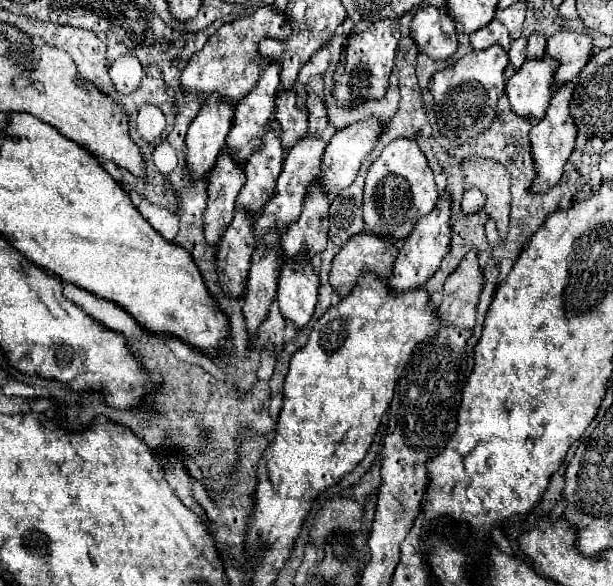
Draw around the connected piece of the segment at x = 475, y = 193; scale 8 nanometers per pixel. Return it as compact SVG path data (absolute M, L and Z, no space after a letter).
M467 190L463 200L461 200L461 210L463 214L477 214L481 208L485 206L485 194L481 194L481 190Z

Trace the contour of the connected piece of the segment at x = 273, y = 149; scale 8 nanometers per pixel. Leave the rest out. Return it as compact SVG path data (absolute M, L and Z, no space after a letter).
M271 130L263 136L261 146L245 162L247 182L239 192L237 206L245 206L251 214L257 214L273 196L277 178L285 162L285 148L279 138L279 130Z

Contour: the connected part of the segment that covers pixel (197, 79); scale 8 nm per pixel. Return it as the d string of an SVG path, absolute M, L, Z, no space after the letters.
M273 4L257 8L255 14L247 18L239 18L229 24L223 24L213 36L209 36L205 46L191 56L187 68L183 70L181 84L185 92L197 92L201 96L217 92L229 98L231 102L241 100L257 84L261 72L263 58L259 52L259 42L263 38L287 38L291 32L293 28L289 18Z

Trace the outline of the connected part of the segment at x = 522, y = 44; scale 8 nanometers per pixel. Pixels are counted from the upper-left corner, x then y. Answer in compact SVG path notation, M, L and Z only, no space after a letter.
M525 36L511 42L511 48L509 48L507 54L509 54L509 62L511 62L511 66L515 70L519 70L523 66L523 62L525 62L525 48L527 48L527 38Z

